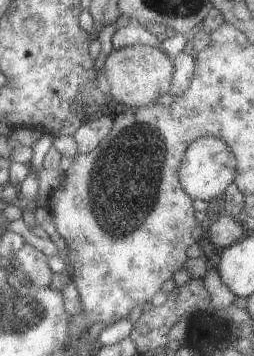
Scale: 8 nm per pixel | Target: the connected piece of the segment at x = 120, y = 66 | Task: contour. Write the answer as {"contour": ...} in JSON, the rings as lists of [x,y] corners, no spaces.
{"contour":[[[133,45],[125,49],[115,49],[113,53],[107,55],[105,59],[105,69],[101,69],[111,83],[109,97],[115,103],[121,103],[125,107],[147,107],[157,101],[159,95],[169,93],[171,89],[171,79],[175,73],[175,63],[169,59],[161,49],[153,49],[147,45]]]}

